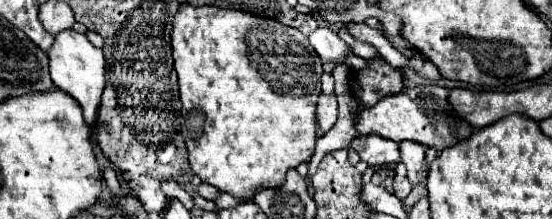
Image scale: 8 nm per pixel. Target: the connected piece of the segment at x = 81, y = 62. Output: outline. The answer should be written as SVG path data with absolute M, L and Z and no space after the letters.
M69 28L69 30L63 30L61 34L55 36L55 42L49 48L47 56L49 56L49 68L51 68L53 84L79 102L79 106L83 108L85 122L95 122L97 110L99 110L99 102L101 102L101 92L105 88L105 58L103 58L103 50L95 48L87 40L85 34L79 34L73 28Z

